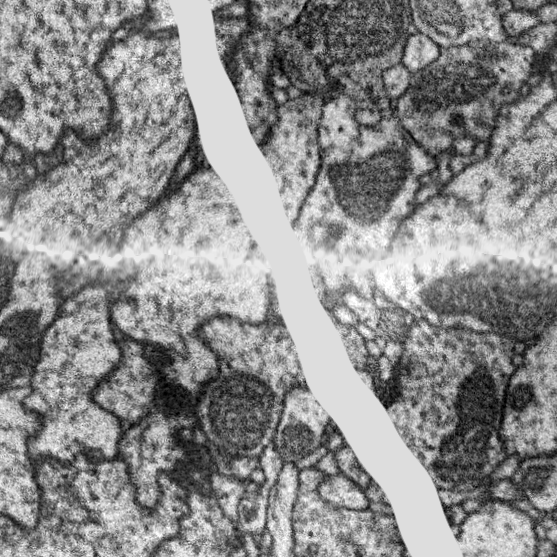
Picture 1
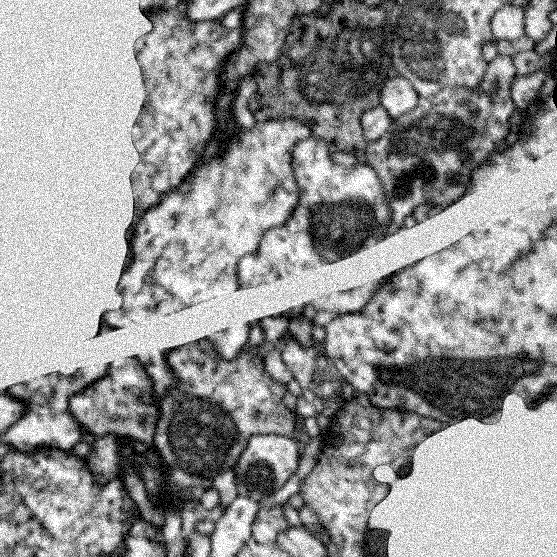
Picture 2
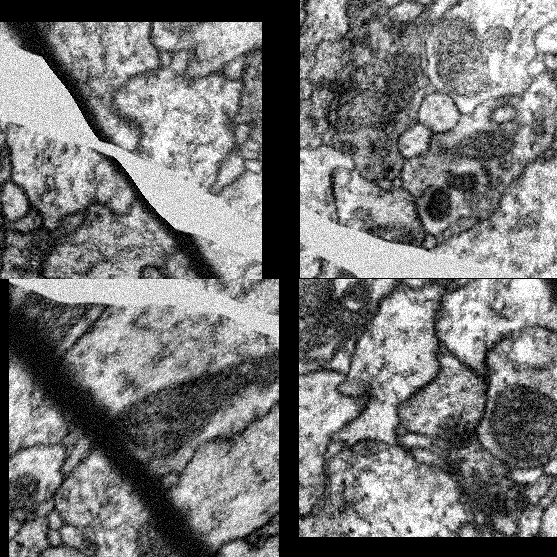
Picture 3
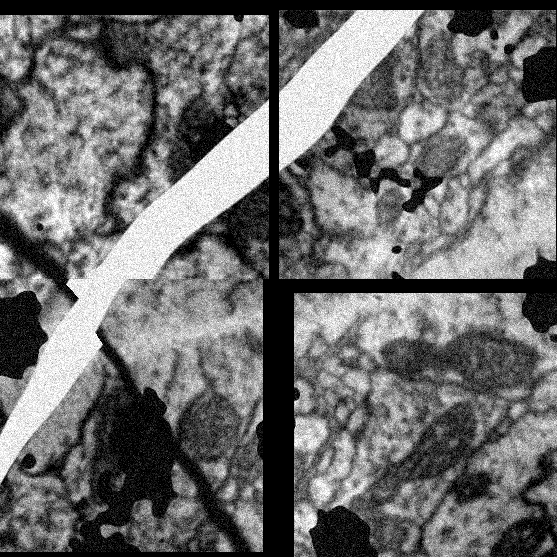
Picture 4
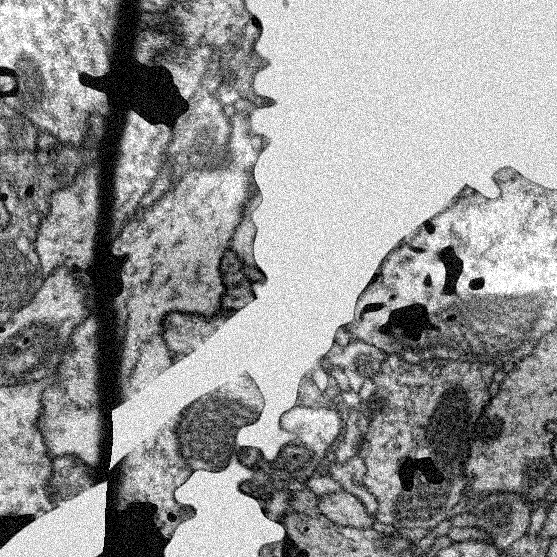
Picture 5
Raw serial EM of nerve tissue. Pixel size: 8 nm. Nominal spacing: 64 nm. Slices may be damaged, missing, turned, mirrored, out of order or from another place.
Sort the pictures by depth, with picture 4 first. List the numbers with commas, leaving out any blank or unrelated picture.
4, 5, 1, 2, 3

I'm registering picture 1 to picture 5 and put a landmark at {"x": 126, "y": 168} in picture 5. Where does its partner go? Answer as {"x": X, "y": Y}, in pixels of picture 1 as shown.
{"x": 140, "y": 175}

